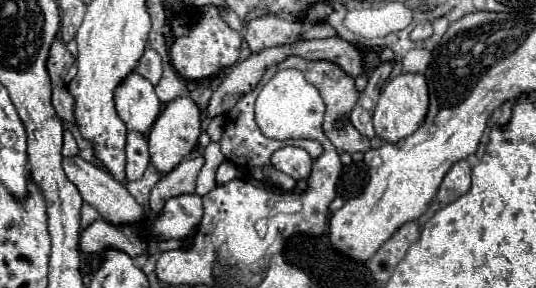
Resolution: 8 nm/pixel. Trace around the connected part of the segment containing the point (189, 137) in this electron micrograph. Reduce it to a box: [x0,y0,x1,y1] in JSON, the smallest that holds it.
[147,96,201,174]

